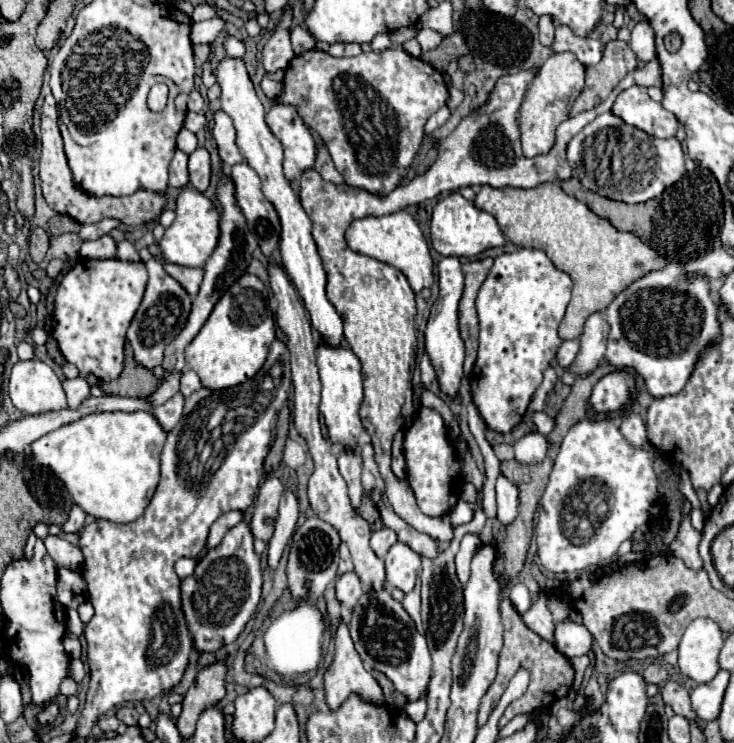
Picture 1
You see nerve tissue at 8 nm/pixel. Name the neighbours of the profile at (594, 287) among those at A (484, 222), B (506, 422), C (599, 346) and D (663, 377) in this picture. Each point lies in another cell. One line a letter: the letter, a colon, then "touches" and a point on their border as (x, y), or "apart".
A: touches (493, 217)
B: touches (563, 271)
C: touches (587, 318)
D: touches (631, 283)

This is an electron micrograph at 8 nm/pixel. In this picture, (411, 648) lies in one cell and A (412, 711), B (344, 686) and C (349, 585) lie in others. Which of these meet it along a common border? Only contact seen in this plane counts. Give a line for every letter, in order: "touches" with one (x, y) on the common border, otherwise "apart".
A: touches (418, 697)
B: touches (355, 649)
C: touches (357, 600)

